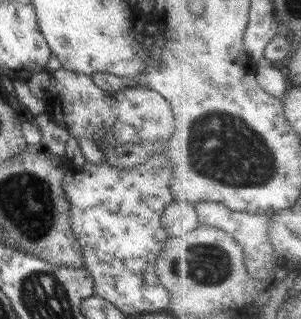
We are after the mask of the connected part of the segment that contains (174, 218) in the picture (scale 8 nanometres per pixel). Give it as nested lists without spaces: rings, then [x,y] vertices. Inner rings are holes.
[[[189,202],[187,204],[169,203],[161,214],[160,220],[169,236],[195,232],[202,225],[197,207],[194,203]]]

